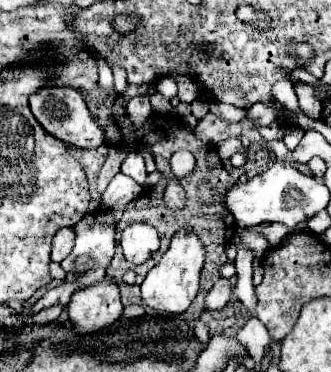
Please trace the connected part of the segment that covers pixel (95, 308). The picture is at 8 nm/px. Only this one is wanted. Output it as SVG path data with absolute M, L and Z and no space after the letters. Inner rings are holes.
M103 278L99 284L75 292L67 310L75 332L99 332L121 318L123 304L119 300L119 288Z

